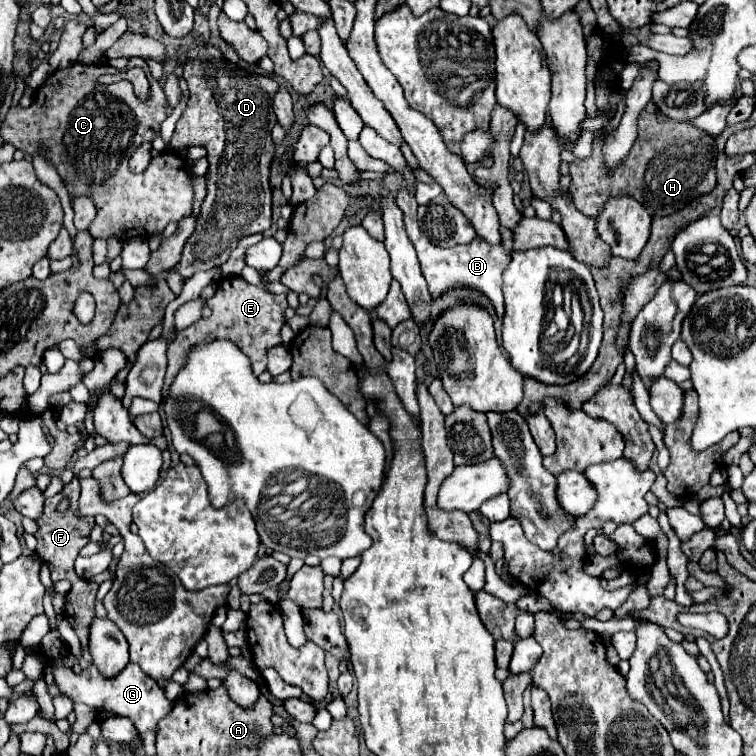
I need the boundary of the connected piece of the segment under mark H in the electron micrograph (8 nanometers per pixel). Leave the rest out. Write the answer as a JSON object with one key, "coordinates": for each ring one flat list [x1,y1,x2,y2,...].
{"coordinates":[[651,100,647,110,641,112,639,118,639,136,633,144,633,152,629,152,625,164,617,168,617,172,605,172,601,168,601,140,607,136,601,134,593,144,593,154,585,160,571,162,571,186,569,192,577,208,589,216,599,216,609,198,631,196,637,202,645,204,651,216,671,216,677,210,685,208,689,202,709,194,717,184,717,144,715,138,709,136,701,128,693,128,687,122,675,120,659,120,659,108]]}

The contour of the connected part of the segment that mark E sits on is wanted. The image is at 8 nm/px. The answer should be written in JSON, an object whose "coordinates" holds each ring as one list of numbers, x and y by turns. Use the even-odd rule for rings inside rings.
{"coordinates":[[227,276,227,278,221,278,217,282,215,296,207,304,213,310,211,316,201,318,195,324,181,330,177,334,175,342,171,342,167,348,169,366,167,366,167,374,165,374,163,396,169,396,169,388,177,376,177,372,183,368,183,364,187,360,185,356,191,352,193,346,207,344,213,340,229,340,229,342,237,344,237,348,241,348,241,352,251,360,253,374,259,376,267,368,267,350,281,344,279,330,283,326,283,310,287,308,287,296,285,294,273,294,265,288,251,286,245,280]]}

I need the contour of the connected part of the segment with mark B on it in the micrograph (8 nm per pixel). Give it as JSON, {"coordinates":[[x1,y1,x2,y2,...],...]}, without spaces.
{"coordinates":[[401,186,399,192,397,192,397,206,403,212,405,232,407,232,407,238,413,242,413,246,417,250,421,272,423,272,423,276,427,280,431,298,439,298,451,288,473,288,473,290,479,290,483,296,487,296,491,300,497,316,501,318,503,312,505,312,503,294,501,294,501,274,503,274,505,266,509,264,509,254,501,246,491,246,481,236,477,236,471,244,457,246,457,248,435,246,419,230,419,224,417,224,417,200,415,200,415,194,411,190,407,190,405,186]]}

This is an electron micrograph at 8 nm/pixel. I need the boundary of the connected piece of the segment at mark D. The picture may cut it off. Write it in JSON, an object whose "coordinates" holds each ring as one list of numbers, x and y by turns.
{"coordinates":[[193,44,185,64,189,102,170,140,172,148,207,148,207,196,193,236,187,240,175,270,187,280,195,272,221,266,243,236,263,232,271,226,271,184,269,172,275,146,271,128,275,126,273,96,279,84,273,78,251,74,229,64,217,48]]}

